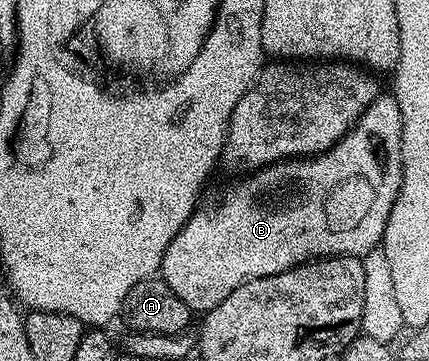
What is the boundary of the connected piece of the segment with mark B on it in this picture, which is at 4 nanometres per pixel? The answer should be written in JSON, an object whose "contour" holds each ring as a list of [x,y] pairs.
{"contour":[[[372,105],[367,111],[364,111],[363,116],[353,124],[347,135],[341,137],[341,141],[337,141],[337,145],[333,145],[330,151],[314,157],[285,159],[282,163],[271,163],[267,167],[261,167],[257,171],[244,174],[240,178],[243,180],[236,187],[229,188],[224,193],[223,199],[217,200],[216,203],[205,204],[206,202],[204,202],[202,205],[196,206],[185,226],[179,230],[177,237],[173,237],[169,249],[165,249],[163,254],[161,278],[167,282],[169,289],[173,289],[173,293],[177,293],[177,297],[181,297],[181,301],[185,301],[185,305],[189,305],[192,312],[206,313],[217,305],[221,305],[221,301],[225,301],[225,297],[229,297],[229,293],[233,289],[237,289],[242,283],[247,283],[251,279],[269,277],[282,271],[292,271],[300,263],[314,260],[316,257],[330,257],[332,255],[362,257],[368,251],[376,250],[383,242],[385,225],[389,221],[389,213],[397,201],[403,180],[403,118],[398,107],[394,105],[379,106]]]}

